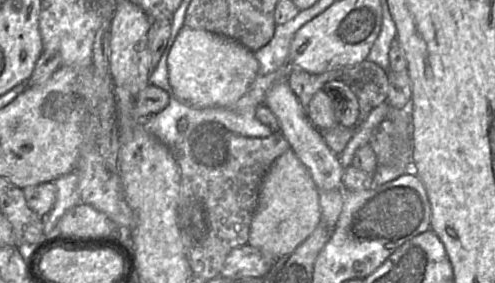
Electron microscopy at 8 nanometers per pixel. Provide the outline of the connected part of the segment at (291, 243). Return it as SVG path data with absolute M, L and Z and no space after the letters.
M288 149L272 163L262 179L247 244L279 260L293 252L320 223L319 190L296 154Z

